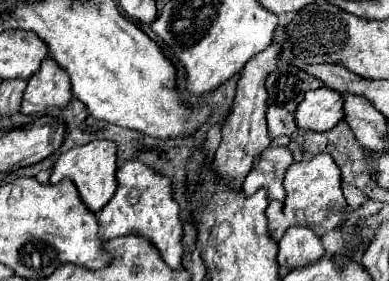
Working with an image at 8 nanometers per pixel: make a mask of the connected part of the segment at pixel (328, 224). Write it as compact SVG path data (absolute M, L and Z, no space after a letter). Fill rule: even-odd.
M314 155L308 161L292 163L284 177L284 189L286 189L284 205L270 201L270 207L266 209L270 235L278 241L288 227L300 225L300 227L312 229L316 235L322 237L324 233L340 227L340 223L344 221L348 203L342 195L342 179L340 181L338 179L340 179L340 169L336 167L330 155ZM282 207L284 207L284 213L282 213Z

